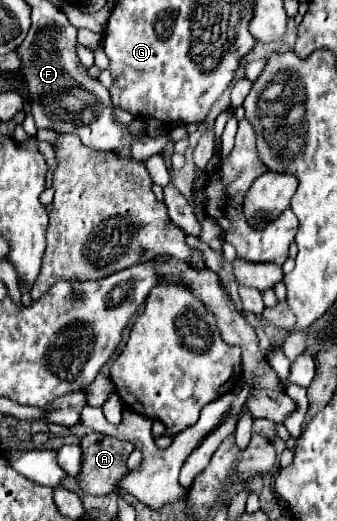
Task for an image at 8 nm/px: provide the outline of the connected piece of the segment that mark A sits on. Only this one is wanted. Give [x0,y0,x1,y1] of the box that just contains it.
[78,432,134,496]

